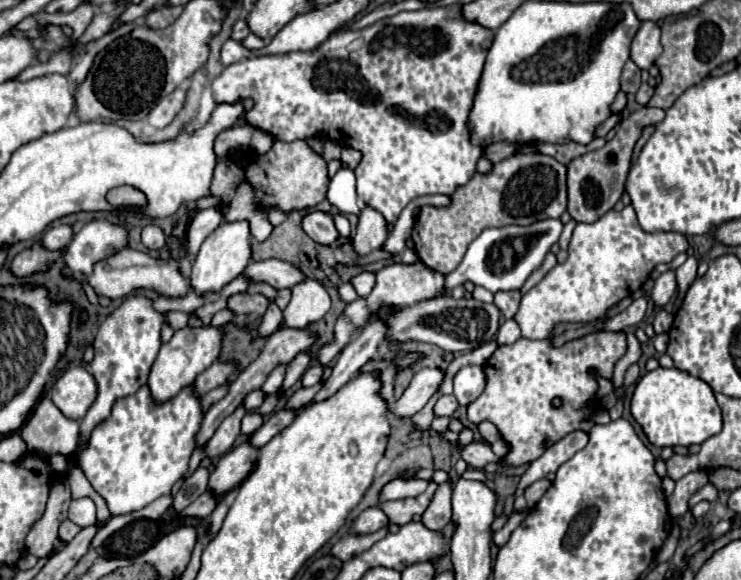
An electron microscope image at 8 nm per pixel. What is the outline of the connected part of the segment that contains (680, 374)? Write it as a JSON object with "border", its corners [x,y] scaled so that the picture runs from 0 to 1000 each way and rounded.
{"border":[[[888,633],[872,643],[858,660],[850,705],[856,722],[869,740],[874,760],[885,771],[910,771],[910,767],[928,771],[934,764],[953,760],[955,753],[966,750],[974,740],[974,716],[961,667],[945,650],[937,650],[912,633],[907,636]]]}

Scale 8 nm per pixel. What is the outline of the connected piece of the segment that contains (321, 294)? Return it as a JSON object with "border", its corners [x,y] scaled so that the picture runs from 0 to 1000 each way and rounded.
{"border":[[[410,481],[394,495],[394,516],[383,533],[383,553],[389,564],[408,567],[416,557],[435,550],[443,533],[445,512],[440,498],[424,481]]]}

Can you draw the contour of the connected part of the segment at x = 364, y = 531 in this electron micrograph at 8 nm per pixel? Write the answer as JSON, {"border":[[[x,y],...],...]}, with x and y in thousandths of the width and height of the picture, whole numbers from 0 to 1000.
{"border":[[[497,874],[480,891],[478,919],[480,922],[499,922],[499,919],[507,919],[513,909],[518,909],[521,902],[524,902],[524,891],[518,888],[518,881],[513,874]]]}

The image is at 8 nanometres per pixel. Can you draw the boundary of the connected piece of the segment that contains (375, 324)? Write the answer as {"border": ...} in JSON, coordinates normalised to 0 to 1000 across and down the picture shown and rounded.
{"border":[[[502,550],[489,571],[486,578],[480,578],[480,584],[475,584],[459,609],[448,647],[443,650],[443,657],[437,660],[437,667],[426,678],[424,691],[435,691],[443,688],[445,681],[451,681],[470,653],[475,653],[480,643],[486,643],[486,636],[505,616],[507,598],[516,591],[518,584],[518,560],[507,550]]]}

